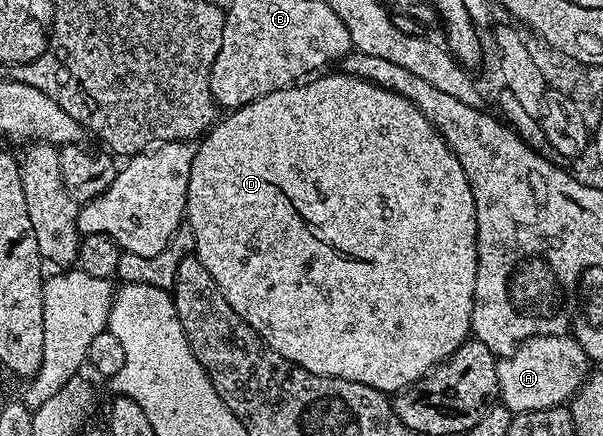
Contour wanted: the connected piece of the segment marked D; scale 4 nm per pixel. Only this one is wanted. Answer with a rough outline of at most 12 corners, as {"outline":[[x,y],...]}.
{"outline":[[328,74],[199,140],[230,309],[395,393],[470,337],[474,193]]}

